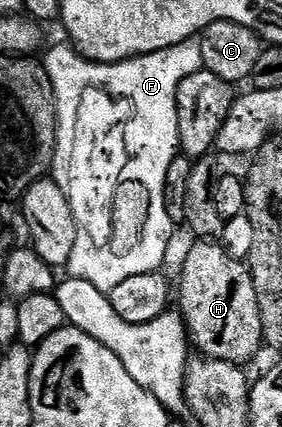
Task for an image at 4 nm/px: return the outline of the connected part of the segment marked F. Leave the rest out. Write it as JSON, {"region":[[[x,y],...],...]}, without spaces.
{"region":[[[196,39],[184,40],[170,48],[164,48],[158,52],[151,54],[143,54],[142,56],[132,56],[129,60],[120,60],[114,64],[100,64],[98,60],[88,60],[86,56],[81,55],[76,47],[70,46],[68,43],[57,44],[50,50],[46,56],[43,56],[43,63],[47,74],[51,78],[51,86],[55,94],[55,102],[57,103],[57,149],[55,150],[55,158],[53,159],[53,167],[51,170],[83,170],[75,176],[81,176],[79,180],[87,180],[85,176],[89,174],[93,178],[91,172],[105,172],[103,178],[105,182],[109,180],[109,190],[111,192],[117,186],[123,186],[129,180],[129,174],[133,170],[133,178],[139,178],[139,208],[137,212],[127,212],[127,230],[117,230],[119,238],[107,238],[101,248],[91,246],[91,242],[87,242],[85,238],[75,238],[75,250],[71,250],[71,258],[67,265],[67,272],[70,277],[75,279],[82,279],[84,282],[91,282],[91,285],[98,288],[103,293],[108,293],[115,290],[115,286],[119,286],[119,282],[125,281],[127,278],[135,278],[135,274],[147,274],[148,272],[158,271],[162,266],[161,263],[165,260],[165,255],[169,252],[169,231],[175,228],[174,221],[170,220],[167,210],[165,209],[165,179],[167,178],[167,166],[171,166],[171,162],[179,155],[179,126],[177,125],[177,91],[179,90],[179,82],[183,82],[183,78],[187,78],[187,74],[195,74],[202,71],[203,68],[203,54],[201,53],[200,43]]]}

